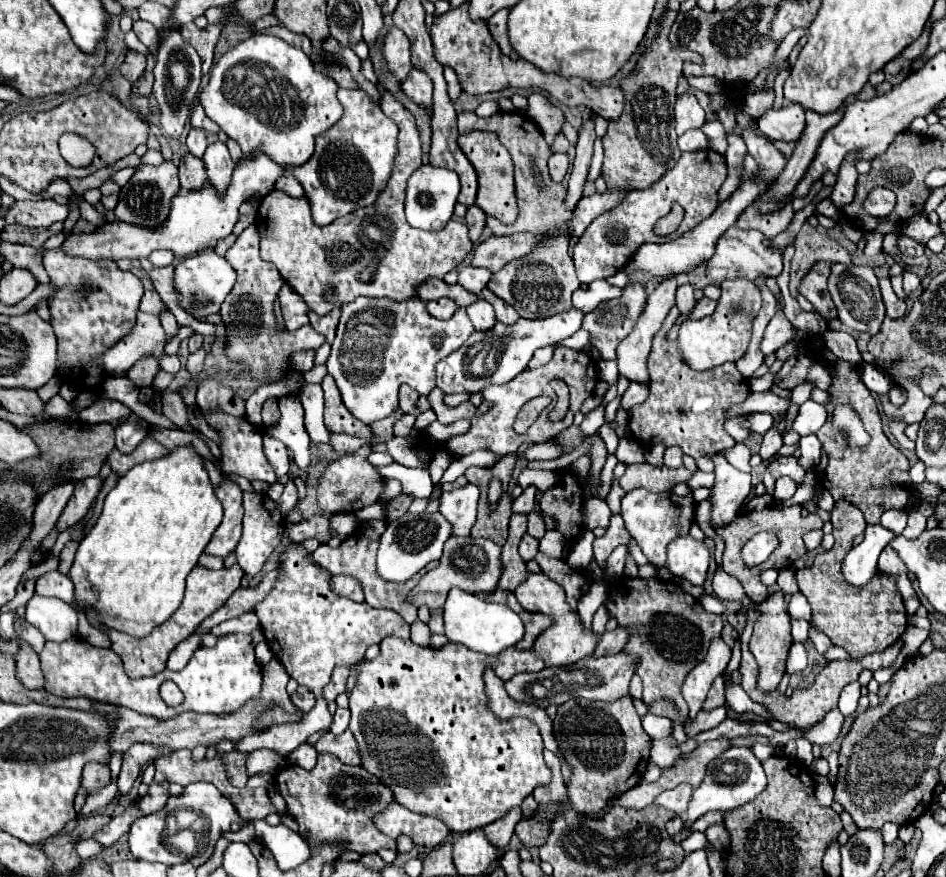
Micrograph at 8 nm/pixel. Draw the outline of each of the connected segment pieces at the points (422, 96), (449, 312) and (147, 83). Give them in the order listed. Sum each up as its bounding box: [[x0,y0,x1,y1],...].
[[403,66,433,108],[427,298,459,320],[133,70,153,96]]

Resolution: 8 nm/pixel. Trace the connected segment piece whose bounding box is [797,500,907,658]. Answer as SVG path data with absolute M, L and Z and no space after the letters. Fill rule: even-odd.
M839 500L835 502L831 524L833 524L833 536L835 536L833 548L819 554L813 566L797 570L797 584L799 584L799 592L811 604L811 610L813 610L811 624L819 632L827 634L835 646L843 646L853 658L863 658L871 652L885 650L885 646L891 646L891 642L895 642L905 632L907 612L905 612L901 594L895 586L895 580L891 576L877 574L875 582L869 582L863 588L853 588L843 582L839 566L847 550L851 548L853 538L857 534L863 534L865 530L867 522L863 518L863 512L857 506L845 500Z

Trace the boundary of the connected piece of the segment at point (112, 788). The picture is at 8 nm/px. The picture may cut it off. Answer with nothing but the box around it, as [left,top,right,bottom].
[81,780,117,816]

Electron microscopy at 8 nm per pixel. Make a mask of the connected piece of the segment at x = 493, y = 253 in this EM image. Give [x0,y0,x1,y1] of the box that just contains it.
[471,234,535,272]

